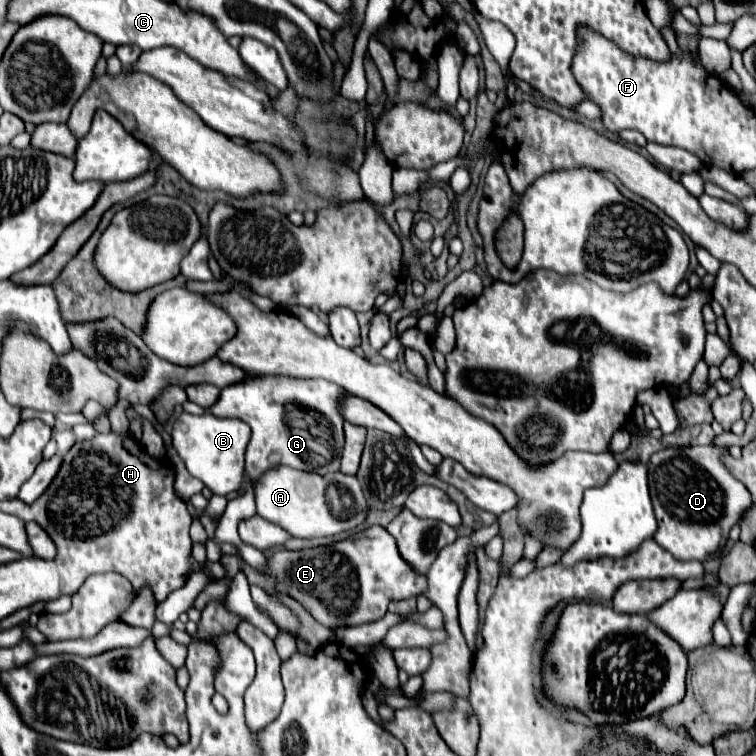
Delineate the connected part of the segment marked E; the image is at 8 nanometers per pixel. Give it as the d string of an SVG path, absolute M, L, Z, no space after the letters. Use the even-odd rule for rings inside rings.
M372 526L356 538L312 550L276 550L266 558L266 576L274 578L274 588L300 602L322 626L336 630L360 626L382 618L392 600L418 596L426 590L426 578L416 574L398 554L394 538L382 528ZM320 604L334 618L322 620Z

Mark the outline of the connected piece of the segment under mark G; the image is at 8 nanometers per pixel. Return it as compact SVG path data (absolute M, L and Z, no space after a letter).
M284 376L250 378L226 386L218 402L210 406L210 414L218 418L238 418L252 428L252 440L246 450L246 474L252 482L276 466L328 474L340 470L344 448L344 420L338 412L342 392L342 388L326 380L292 380Z

